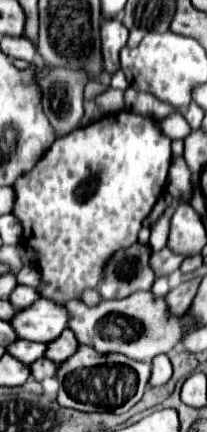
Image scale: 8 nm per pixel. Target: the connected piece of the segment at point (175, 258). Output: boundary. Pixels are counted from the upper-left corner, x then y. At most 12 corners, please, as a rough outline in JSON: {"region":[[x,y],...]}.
{"region":[[170,247],[152,253],[150,265],[156,275],[176,271],[184,255]]}

